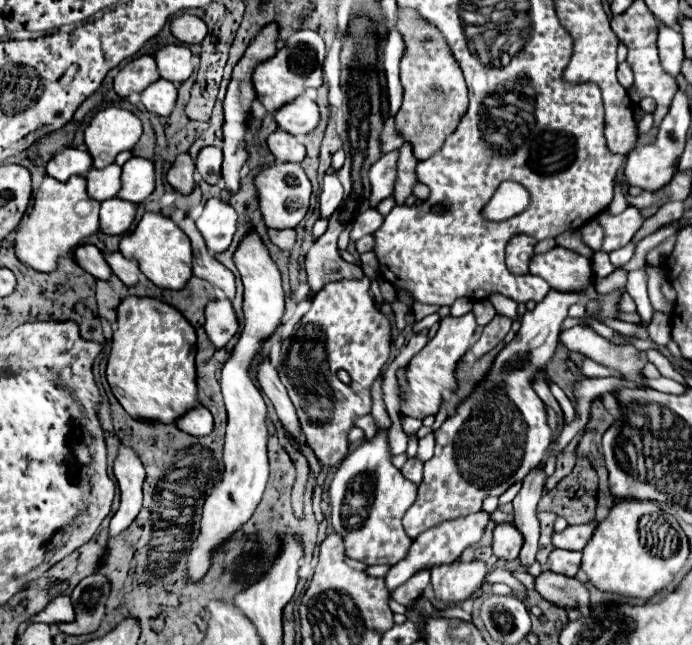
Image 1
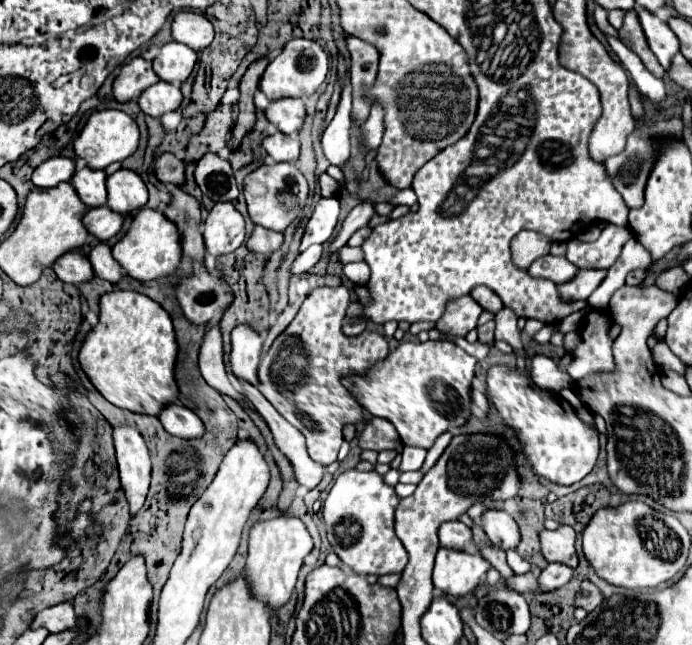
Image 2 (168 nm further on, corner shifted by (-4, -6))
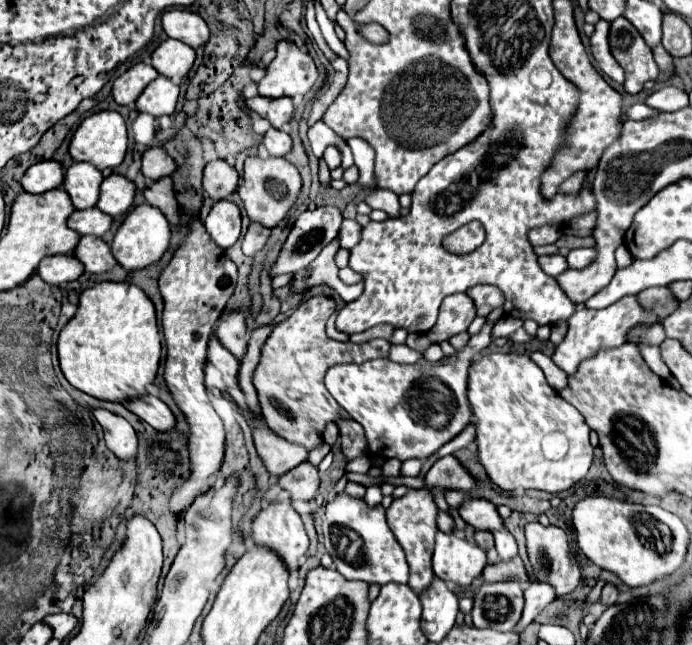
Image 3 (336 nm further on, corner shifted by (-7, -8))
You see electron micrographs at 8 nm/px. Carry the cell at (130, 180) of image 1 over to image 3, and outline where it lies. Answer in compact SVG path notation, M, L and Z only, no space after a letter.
M111 174L101 184L97 208L109 216L125 216L135 200L135 182L121 174Z

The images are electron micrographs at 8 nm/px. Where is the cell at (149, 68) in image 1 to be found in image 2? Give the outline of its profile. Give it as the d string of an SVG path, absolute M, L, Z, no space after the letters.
M142 56L132 58L128 64L122 66L120 74L114 80L114 98L118 102L136 100L144 88L156 84L160 78L154 74L152 64Z

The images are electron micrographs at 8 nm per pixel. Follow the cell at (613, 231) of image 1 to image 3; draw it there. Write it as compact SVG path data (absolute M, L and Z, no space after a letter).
M577 248L577 250L571 250L567 254L567 262L569 262L569 268L585 268L589 266L597 256L597 250L595 248Z

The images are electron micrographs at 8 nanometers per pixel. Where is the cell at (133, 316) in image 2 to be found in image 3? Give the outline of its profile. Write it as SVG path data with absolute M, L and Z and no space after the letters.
M103 282L93 288L87 288L79 296L79 310L75 318L59 332L57 340L59 364L65 378L99 400L109 402L125 402L147 396L147 386L155 382L159 362L161 362L161 332L157 324L157 312L153 302L133 284L125 282Z

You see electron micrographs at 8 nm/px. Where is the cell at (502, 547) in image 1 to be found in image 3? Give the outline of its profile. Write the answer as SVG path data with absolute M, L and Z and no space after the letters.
M471 500L459 508L461 518L477 530L503 530L505 524L497 512L497 508L489 500Z

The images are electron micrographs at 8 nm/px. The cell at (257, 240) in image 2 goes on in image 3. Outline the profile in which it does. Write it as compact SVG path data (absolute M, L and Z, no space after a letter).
M251 224L245 234L245 240L243 240L243 254L255 256L259 250L263 250L269 236L271 236L269 228L263 228L261 224Z

